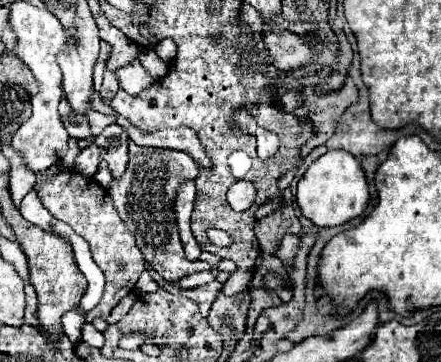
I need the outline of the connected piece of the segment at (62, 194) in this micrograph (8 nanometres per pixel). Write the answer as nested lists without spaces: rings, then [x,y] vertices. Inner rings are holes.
[[[64,171],[50,179],[40,175],[38,183],[36,183],[36,191],[38,191],[42,205],[52,213],[52,217],[68,223],[80,237],[84,237],[88,241],[96,265],[106,275],[106,287],[104,287],[104,295],[102,295],[98,307],[94,307],[94,311],[90,311],[86,315],[85,322],[92,323],[96,317],[106,319],[110,315],[110,311],[116,307],[116,303],[122,297],[126,297],[128,293],[132,293],[140,273],[146,269],[142,251],[136,247],[134,237],[130,235],[130,231],[124,227],[122,219],[118,217],[118,211],[110,199],[108,191],[104,187],[100,187],[98,181],[86,179],[84,175],[78,175],[76,171]]]

